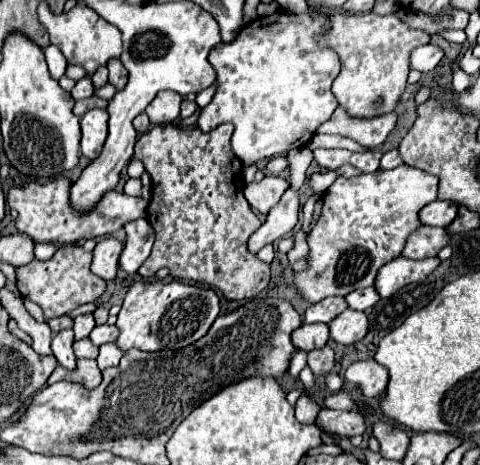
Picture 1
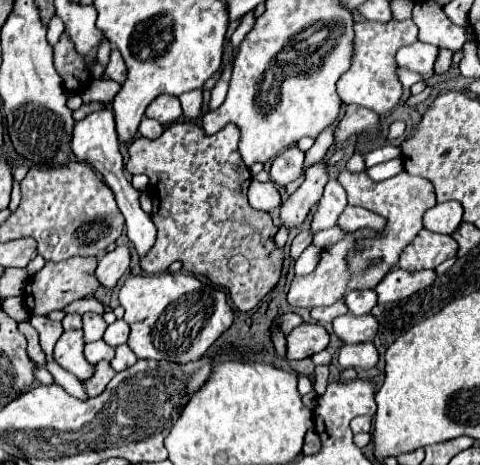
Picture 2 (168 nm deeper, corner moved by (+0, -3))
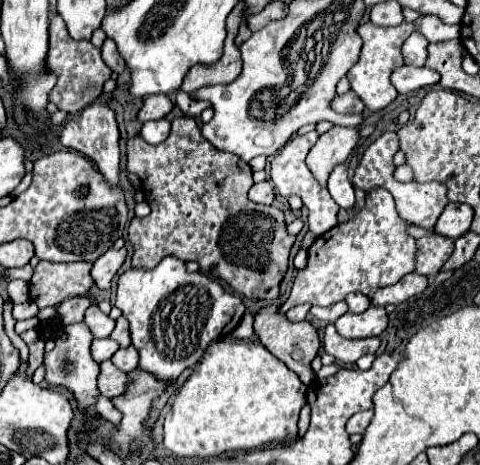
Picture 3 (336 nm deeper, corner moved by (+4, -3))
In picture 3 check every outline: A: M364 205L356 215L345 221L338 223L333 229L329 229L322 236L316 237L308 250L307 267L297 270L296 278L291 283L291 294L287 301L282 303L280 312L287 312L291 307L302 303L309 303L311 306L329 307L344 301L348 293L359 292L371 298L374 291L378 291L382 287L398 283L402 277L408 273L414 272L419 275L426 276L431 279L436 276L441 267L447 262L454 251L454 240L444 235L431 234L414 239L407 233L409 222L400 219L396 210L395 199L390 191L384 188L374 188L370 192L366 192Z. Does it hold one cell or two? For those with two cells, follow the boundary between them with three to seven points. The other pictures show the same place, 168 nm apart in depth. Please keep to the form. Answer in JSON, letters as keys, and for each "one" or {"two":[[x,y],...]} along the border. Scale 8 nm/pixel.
{"A":{"two":[[416,239],[417,249],[415,252],[414,271]]}}

